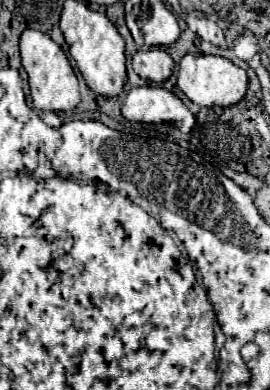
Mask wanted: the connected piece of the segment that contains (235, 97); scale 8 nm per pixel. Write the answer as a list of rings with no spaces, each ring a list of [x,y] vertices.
[[[188,53],[182,57],[180,65],[178,65],[178,87],[180,91],[196,105],[204,105],[204,107],[230,107],[234,103],[238,103],[244,93],[246,93],[246,85],[248,85],[248,77],[246,71],[236,67],[232,61],[218,57],[218,55],[204,55],[204,53]]]

